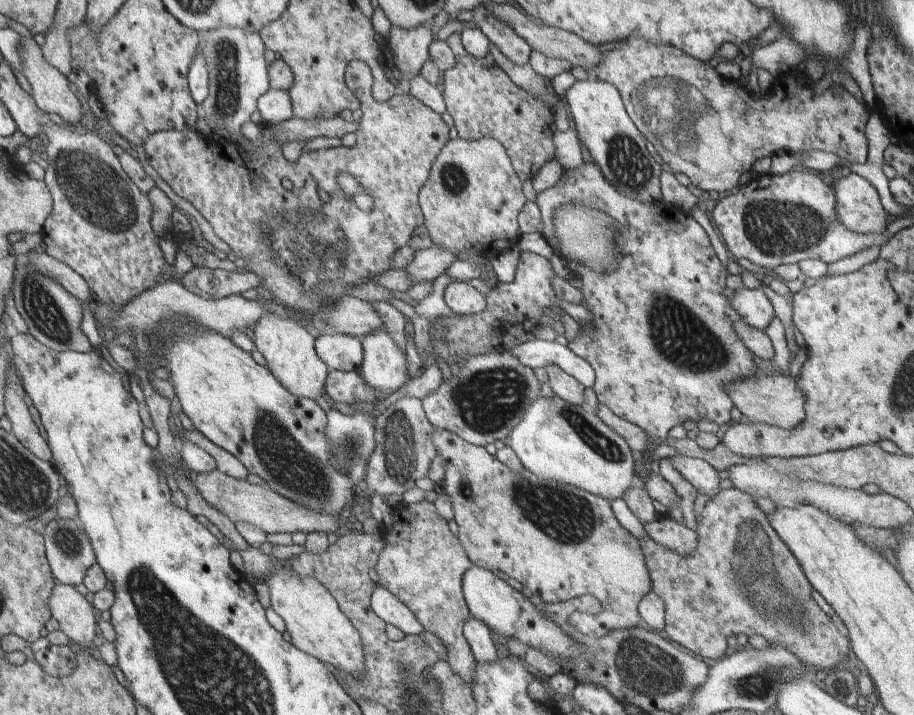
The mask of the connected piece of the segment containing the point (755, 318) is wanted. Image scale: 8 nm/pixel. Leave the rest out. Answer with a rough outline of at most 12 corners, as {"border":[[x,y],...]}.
{"border":[[762,289],[728,301],[743,322],[765,331],[776,317]]}

